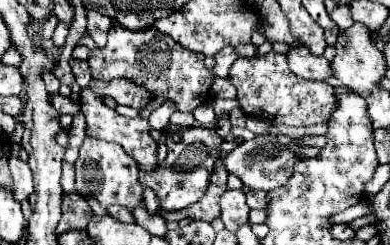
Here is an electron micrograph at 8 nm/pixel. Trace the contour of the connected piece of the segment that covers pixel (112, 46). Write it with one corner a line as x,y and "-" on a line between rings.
112,23
108,31
108,43
102,49
92,49
88,65
92,69
92,77
104,83
124,77
132,83
146,87
150,93
150,103
140,109
142,117
150,117
150,113
166,101
174,101
178,111
194,111
198,105
208,101
210,85
214,75
204,65
204,55
198,55
182,45
178,45
168,35
156,29
130,31
120,23

